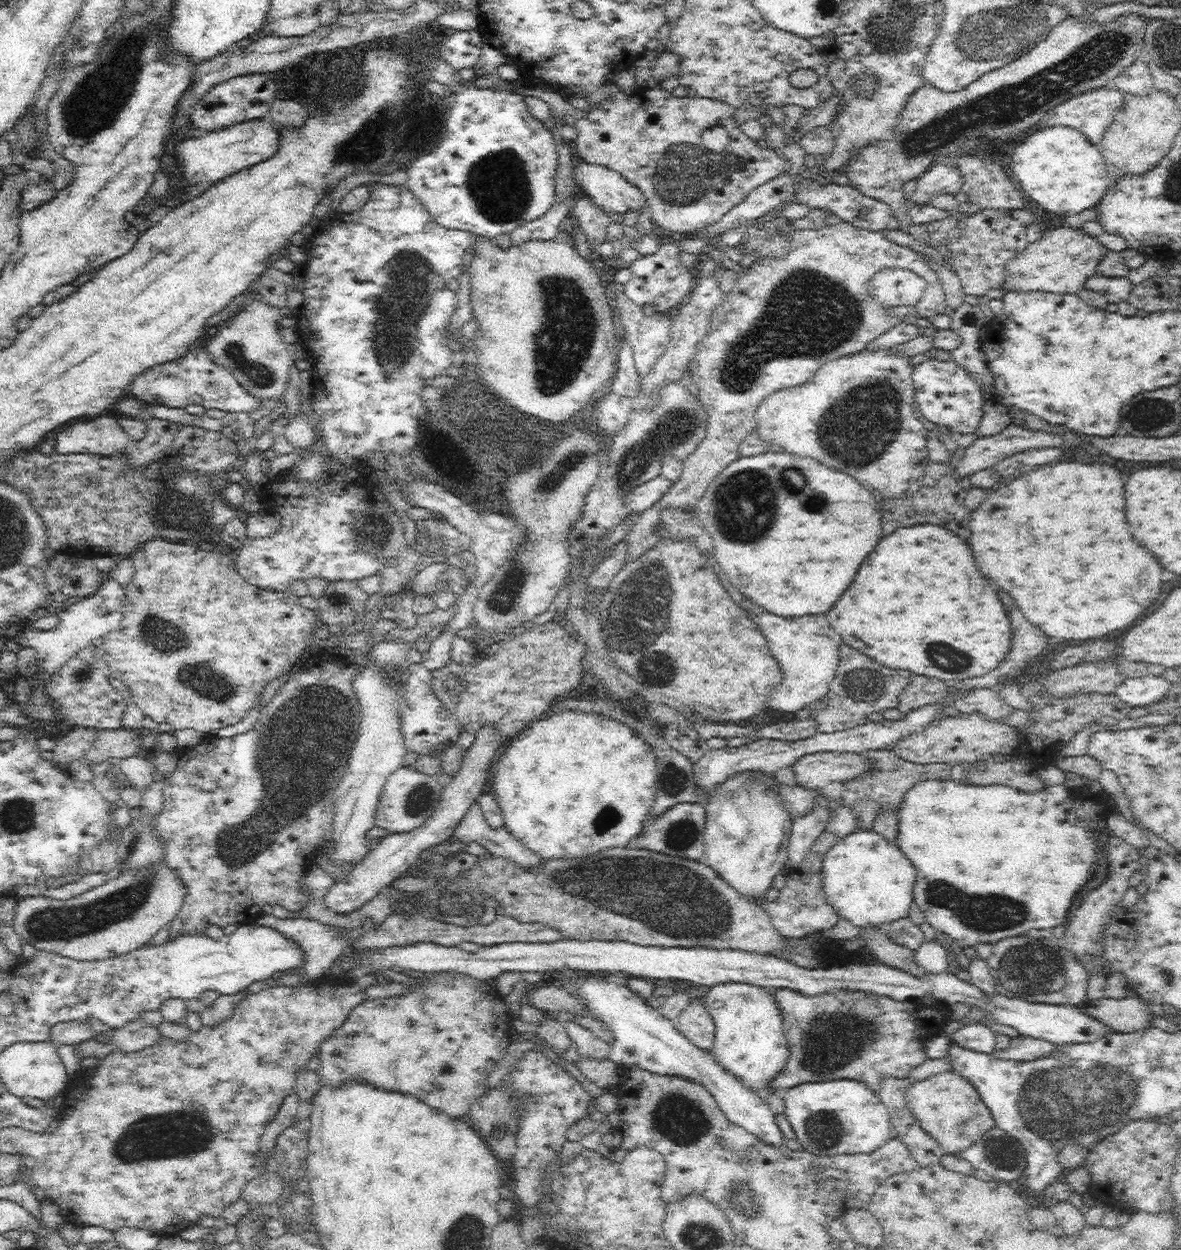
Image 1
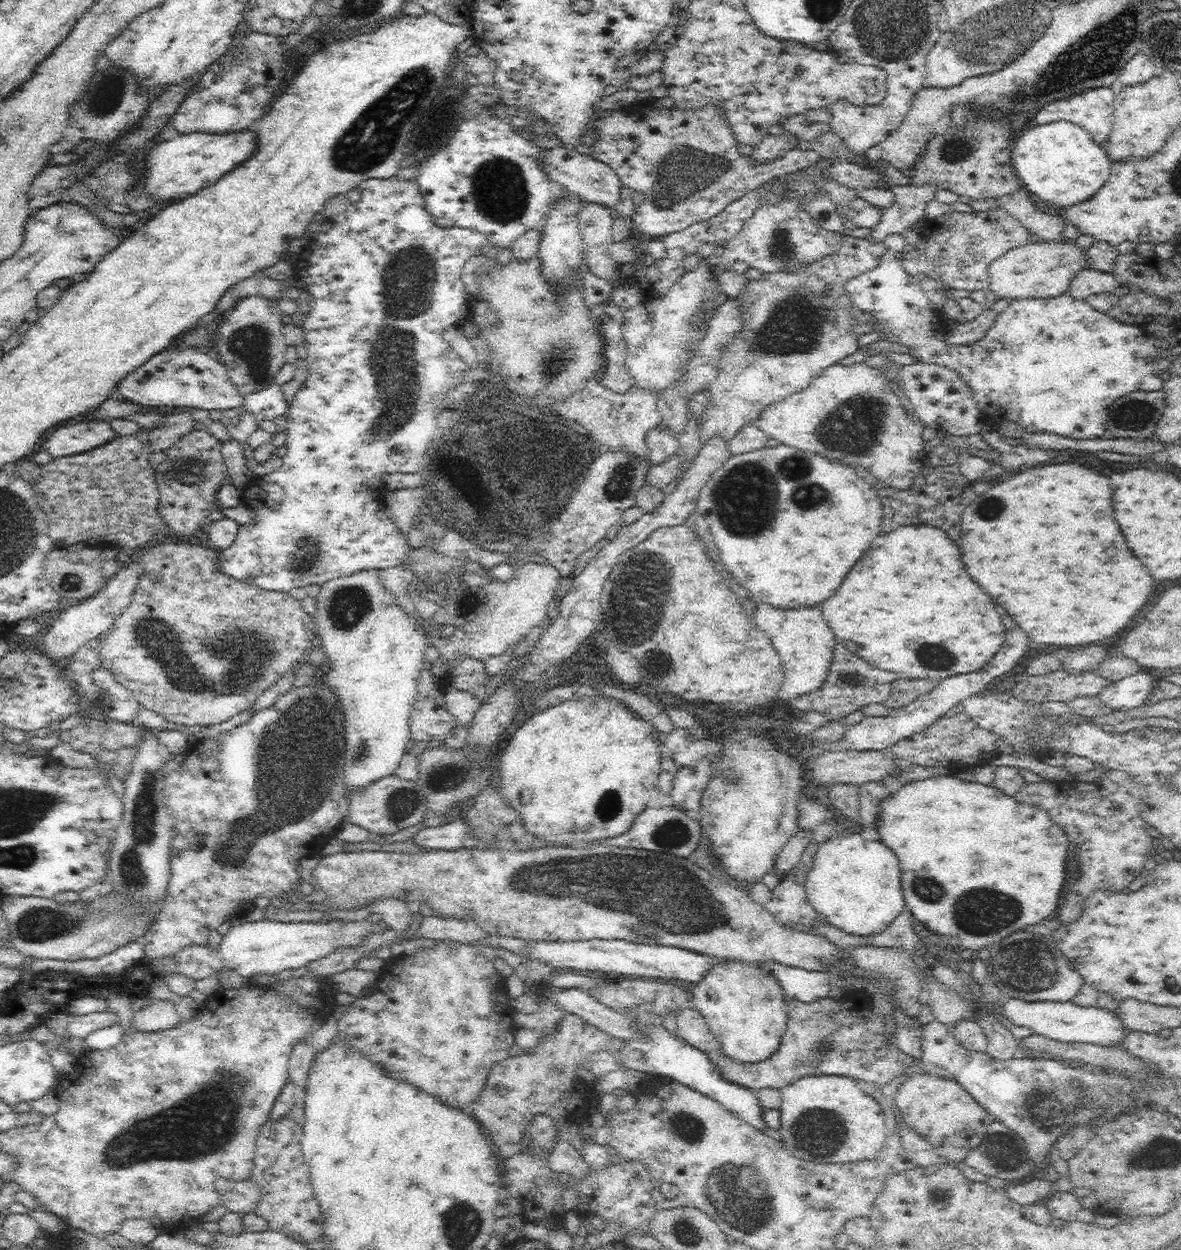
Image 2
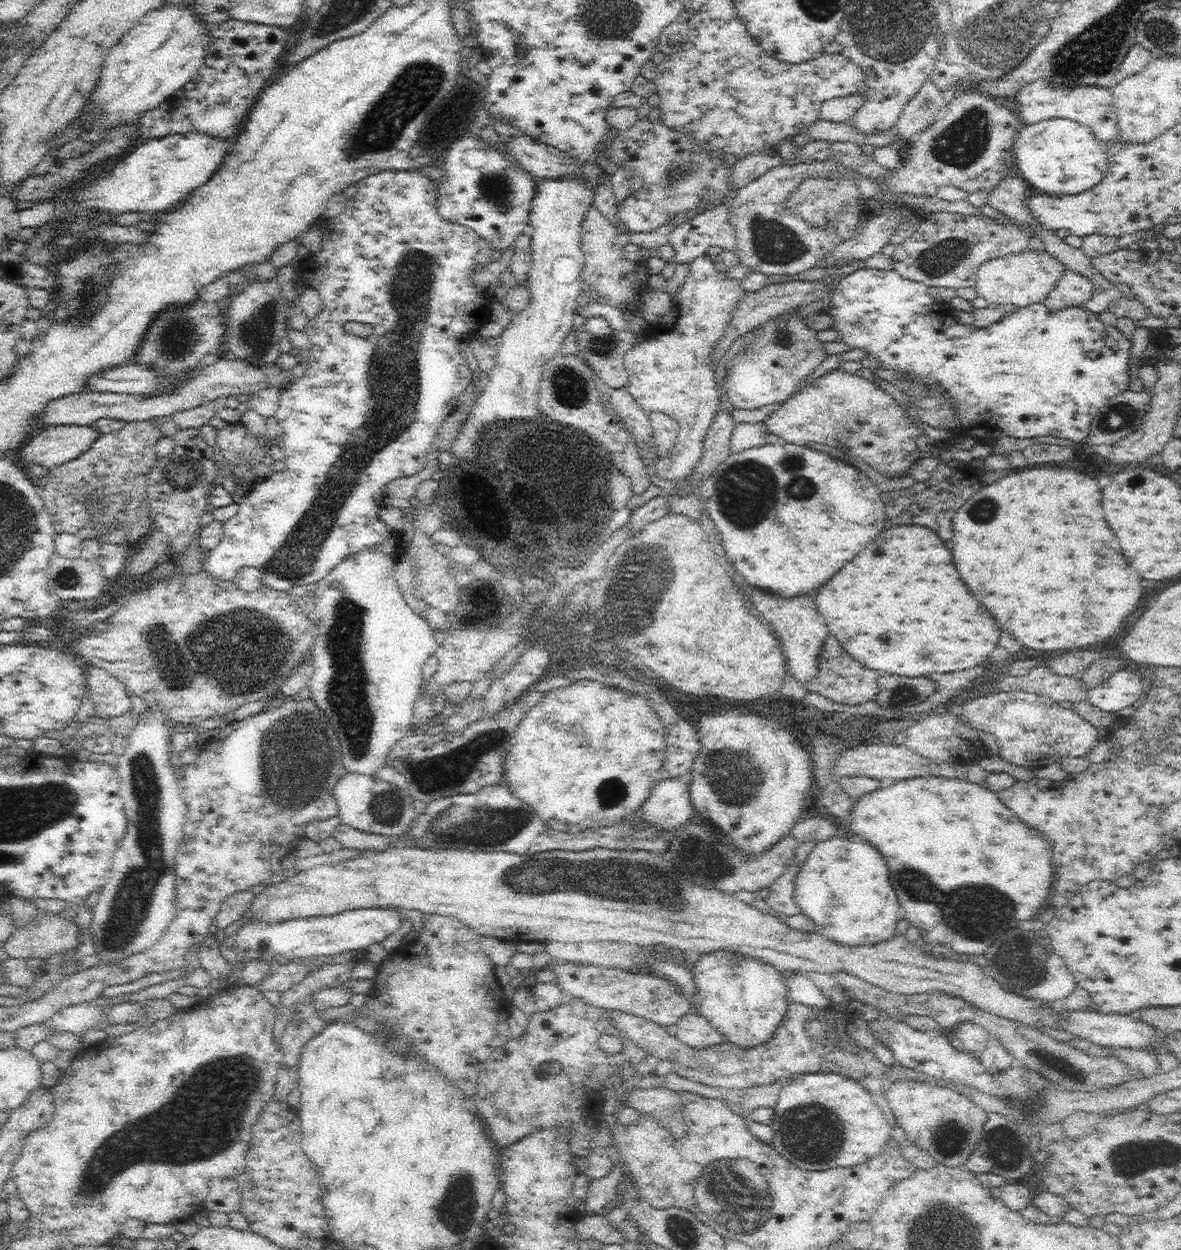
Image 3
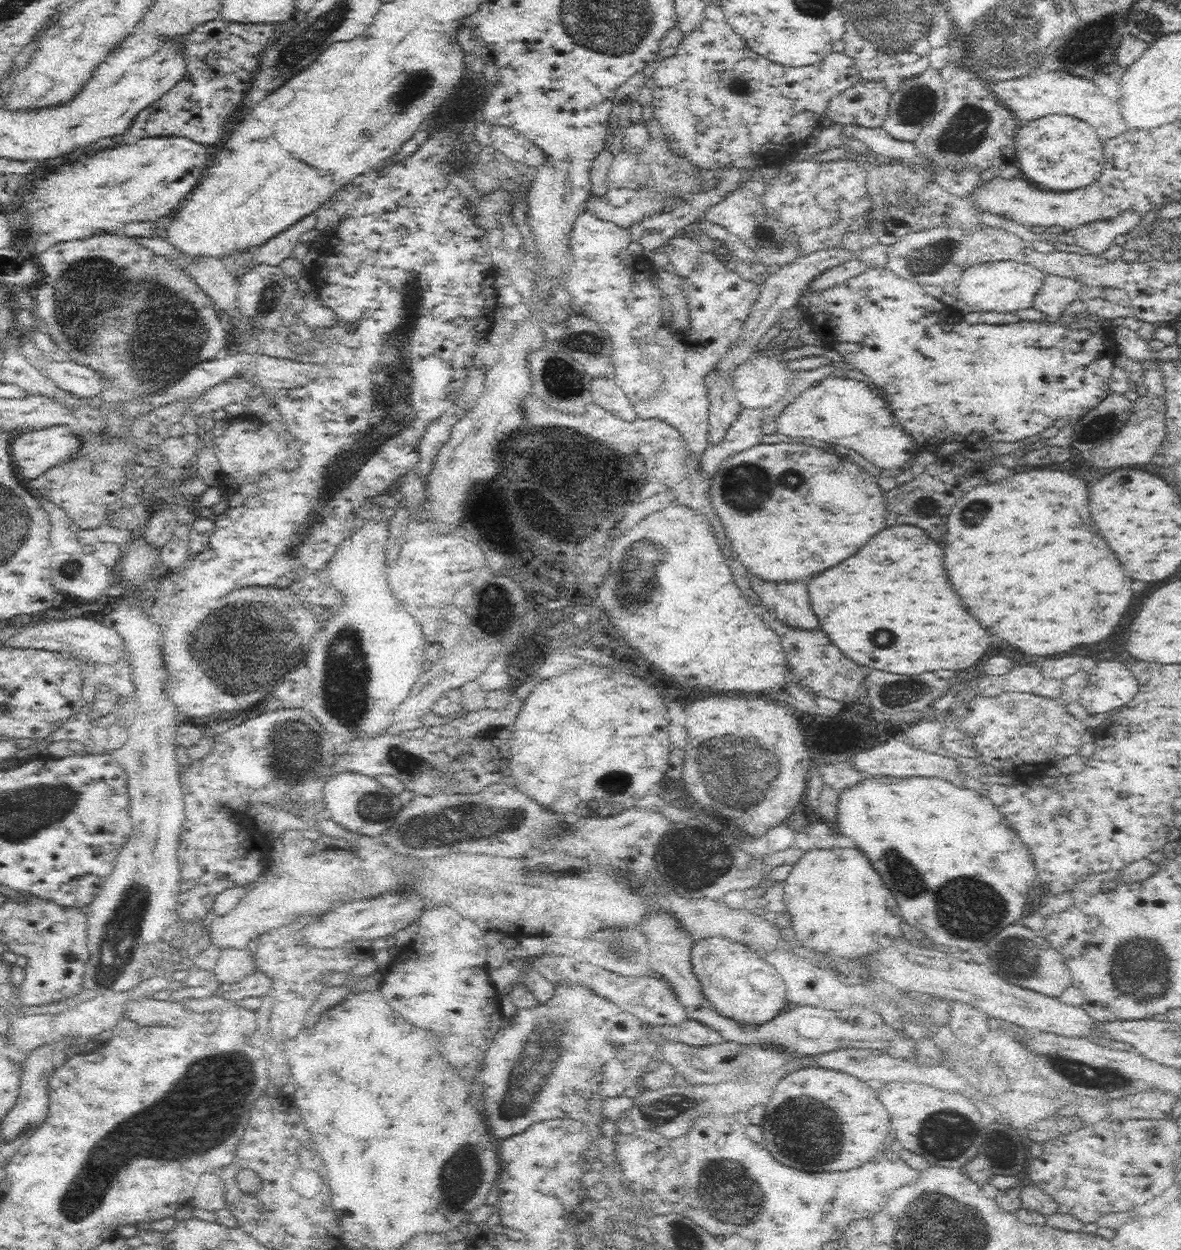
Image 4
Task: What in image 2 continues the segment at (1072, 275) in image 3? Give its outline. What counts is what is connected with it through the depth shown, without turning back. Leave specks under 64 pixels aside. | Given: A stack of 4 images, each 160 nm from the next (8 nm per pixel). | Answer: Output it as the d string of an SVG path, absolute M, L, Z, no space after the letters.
M1080 269L1074 274L1074 278L1068 282L1066 295L1073 299L1086 301L1089 296L1097 292L1113 292L1118 289L1118 282L1108 272L1102 269Z

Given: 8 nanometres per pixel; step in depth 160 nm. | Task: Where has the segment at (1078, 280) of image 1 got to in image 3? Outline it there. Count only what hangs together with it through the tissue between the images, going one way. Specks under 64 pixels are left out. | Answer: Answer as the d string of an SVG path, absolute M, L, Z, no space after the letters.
M1033 247L1030 251L984 262L974 272L972 288L977 292L977 298L990 302L1012 303L1012 306L1019 310L1042 303L1046 294L1056 286L1063 268L1063 264L1056 257L1049 255L1043 247Z

